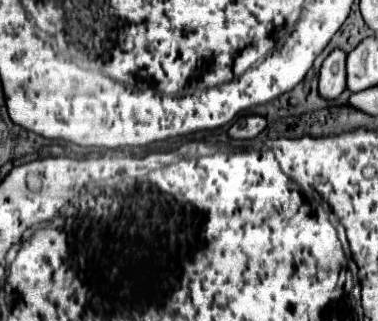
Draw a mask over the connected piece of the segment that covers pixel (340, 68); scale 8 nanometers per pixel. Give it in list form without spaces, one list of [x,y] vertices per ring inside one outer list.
[[[332,51],[320,69],[318,93],[326,101],[334,101],[346,89],[346,55]]]

